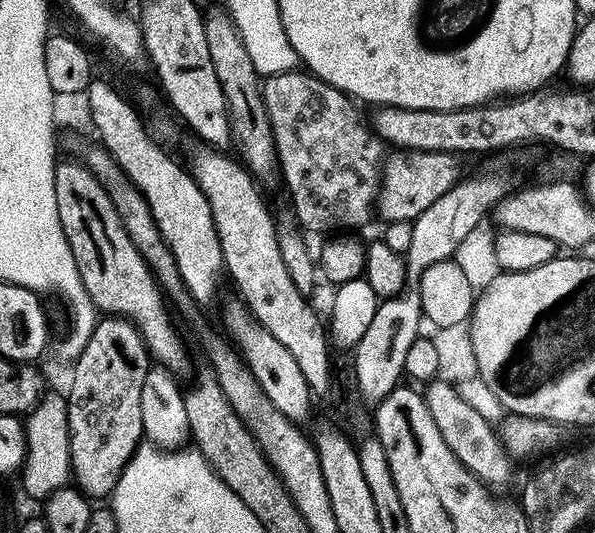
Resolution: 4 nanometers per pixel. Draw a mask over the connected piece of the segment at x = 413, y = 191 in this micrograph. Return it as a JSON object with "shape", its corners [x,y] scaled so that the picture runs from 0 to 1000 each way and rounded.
{"shape":[[[677,280],[664,291],[650,289],[639,315],[639,341],[632,396],[647,409],[650,420],[697,413],[765,349],[778,330],[775,296],[768,291],[746,289],[745,283],[691,283]]]}

